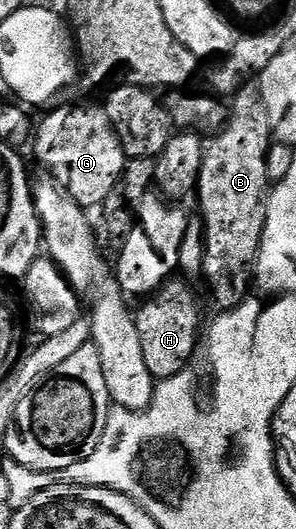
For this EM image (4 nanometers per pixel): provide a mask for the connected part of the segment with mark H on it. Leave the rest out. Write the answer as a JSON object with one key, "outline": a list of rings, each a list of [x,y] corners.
{"outline":[[[167,281],[159,291],[147,298],[136,311],[136,329],[140,333],[140,350],[144,352],[144,365],[156,381],[176,377],[191,365],[194,346],[198,343],[198,299],[186,283]]]}

